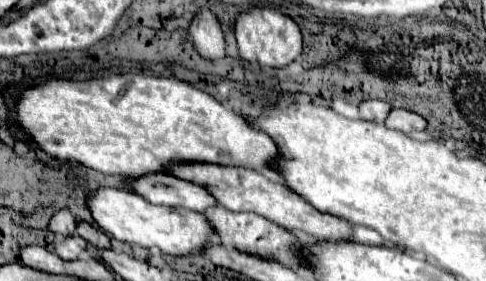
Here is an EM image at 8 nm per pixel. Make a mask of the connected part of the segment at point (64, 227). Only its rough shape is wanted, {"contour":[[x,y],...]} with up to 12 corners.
{"contour":[[68,209],[58,211],[50,221],[50,231],[70,237],[76,219]]}

